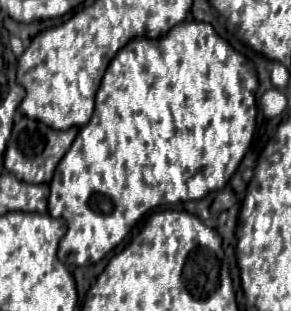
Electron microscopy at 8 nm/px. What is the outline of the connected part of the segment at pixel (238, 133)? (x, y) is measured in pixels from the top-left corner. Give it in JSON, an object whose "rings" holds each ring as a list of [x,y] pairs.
{"rings":[[[181,22],[173,26],[165,36],[159,38],[147,38],[147,36],[135,36],[127,46],[123,46],[117,56],[111,60],[103,82],[97,92],[97,104],[93,118],[79,130],[75,142],[59,162],[53,180],[51,180],[51,194],[49,194],[49,214],[55,218],[63,218],[67,222],[67,232],[59,242],[59,260],[67,266],[89,266],[99,262],[105,254],[109,254],[127,234],[129,230],[139,222],[141,216],[145,216],[149,210],[161,206],[161,204],[177,204],[177,202],[187,202],[187,200],[199,200],[207,196],[213,190],[221,190],[227,180],[233,176],[237,170],[239,162],[243,160],[251,138],[255,130],[255,114],[257,114],[257,104],[255,104],[255,90],[259,86],[257,80],[257,70],[255,64],[245,58],[243,54],[235,52],[233,46],[223,40],[211,24],[207,22]]]}

